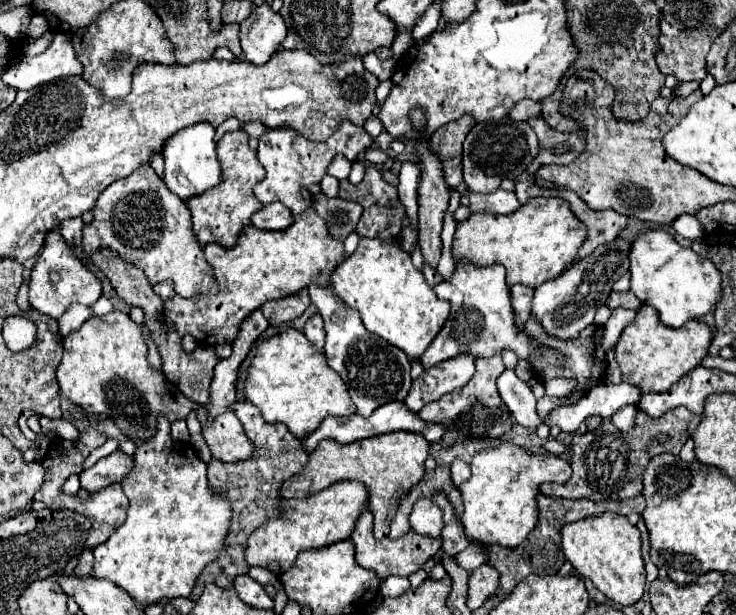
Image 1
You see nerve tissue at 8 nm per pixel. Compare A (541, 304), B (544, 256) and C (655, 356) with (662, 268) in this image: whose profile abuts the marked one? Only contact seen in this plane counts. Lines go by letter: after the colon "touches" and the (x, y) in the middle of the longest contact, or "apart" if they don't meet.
A: touches (628, 257)
B: apart
C: touches (664, 323)

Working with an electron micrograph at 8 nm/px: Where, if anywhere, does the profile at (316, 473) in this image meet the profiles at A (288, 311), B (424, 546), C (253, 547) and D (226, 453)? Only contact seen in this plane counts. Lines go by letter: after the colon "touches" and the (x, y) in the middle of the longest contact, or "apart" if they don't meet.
A: apart
B: touches (372, 526)
C: touches (330, 485)
D: apart

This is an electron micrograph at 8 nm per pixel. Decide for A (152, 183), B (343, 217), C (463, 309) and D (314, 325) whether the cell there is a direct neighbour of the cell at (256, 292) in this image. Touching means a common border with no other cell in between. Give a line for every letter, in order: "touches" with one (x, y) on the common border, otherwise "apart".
A: touches (214, 278)
B: touches (326, 225)
C: apart
D: apart

